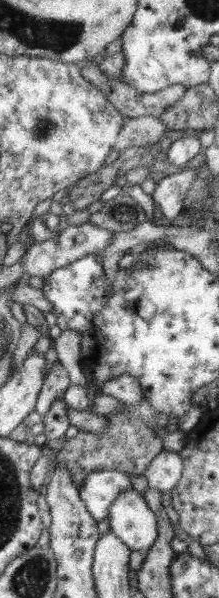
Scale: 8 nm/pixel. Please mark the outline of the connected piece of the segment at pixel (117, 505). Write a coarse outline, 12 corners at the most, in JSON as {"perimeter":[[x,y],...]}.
{"perimeter":[[133,490],[108,507],[110,533],[132,550],[158,538],[156,517]]}

